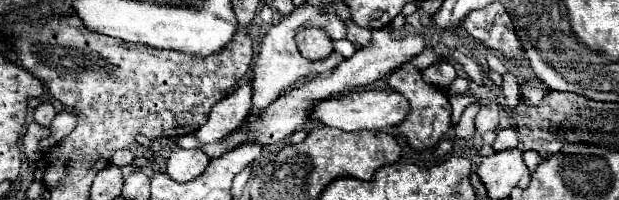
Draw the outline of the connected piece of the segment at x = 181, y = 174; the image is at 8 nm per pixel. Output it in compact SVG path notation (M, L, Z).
M175 149L165 165L167 175L171 175L171 179L175 179L177 183L187 183L195 177L199 177L205 167L207 167L209 159L201 149Z

